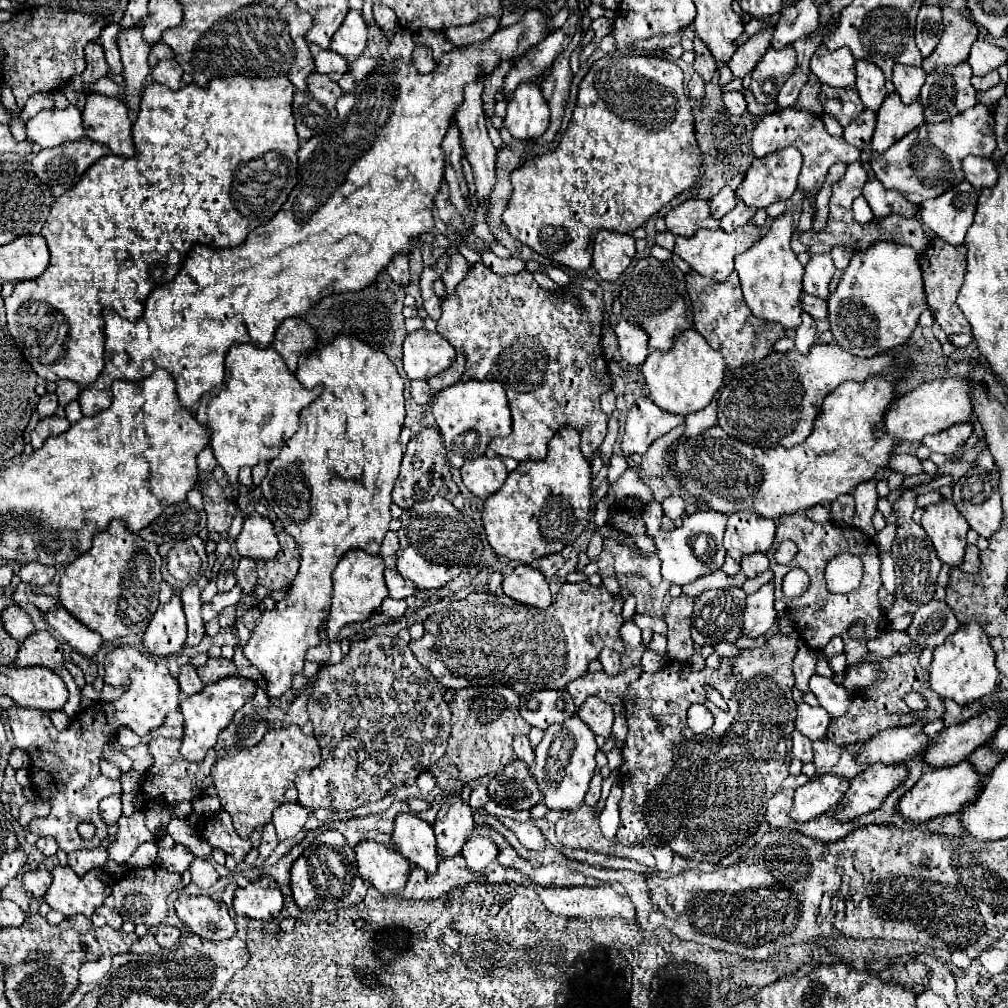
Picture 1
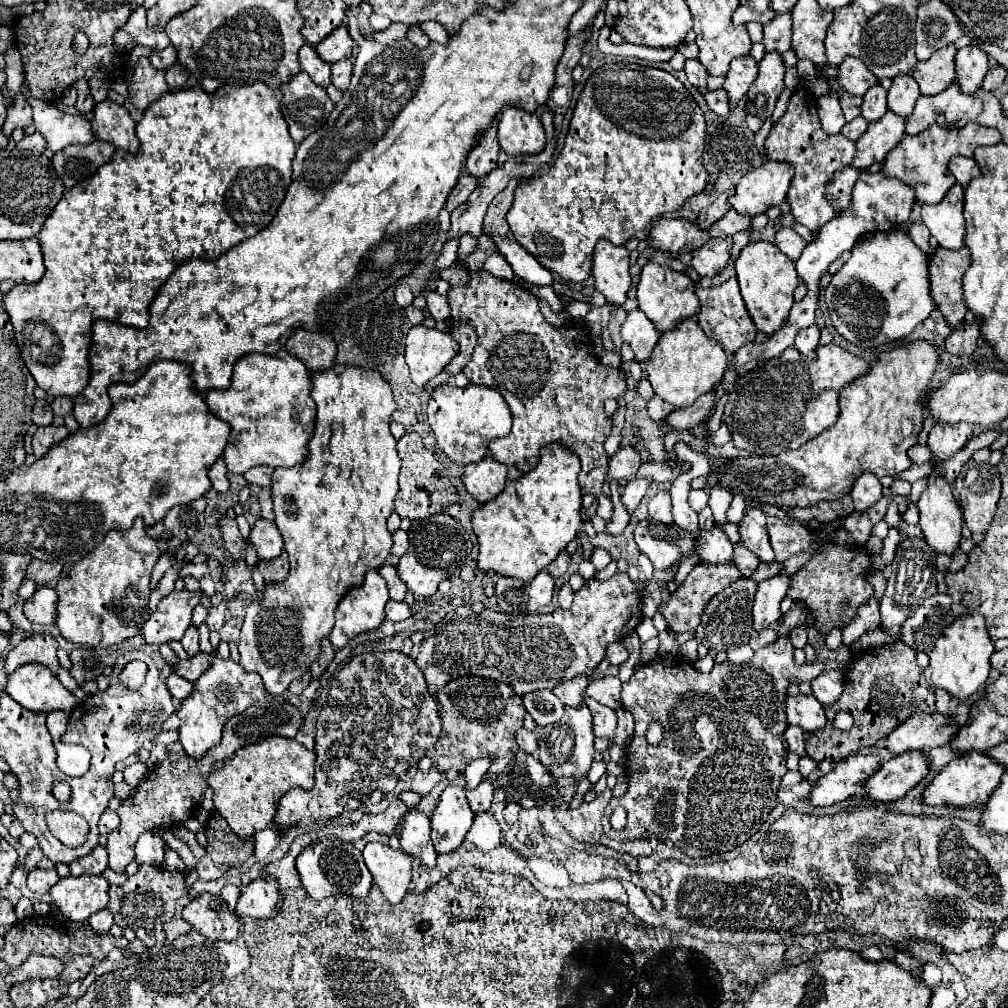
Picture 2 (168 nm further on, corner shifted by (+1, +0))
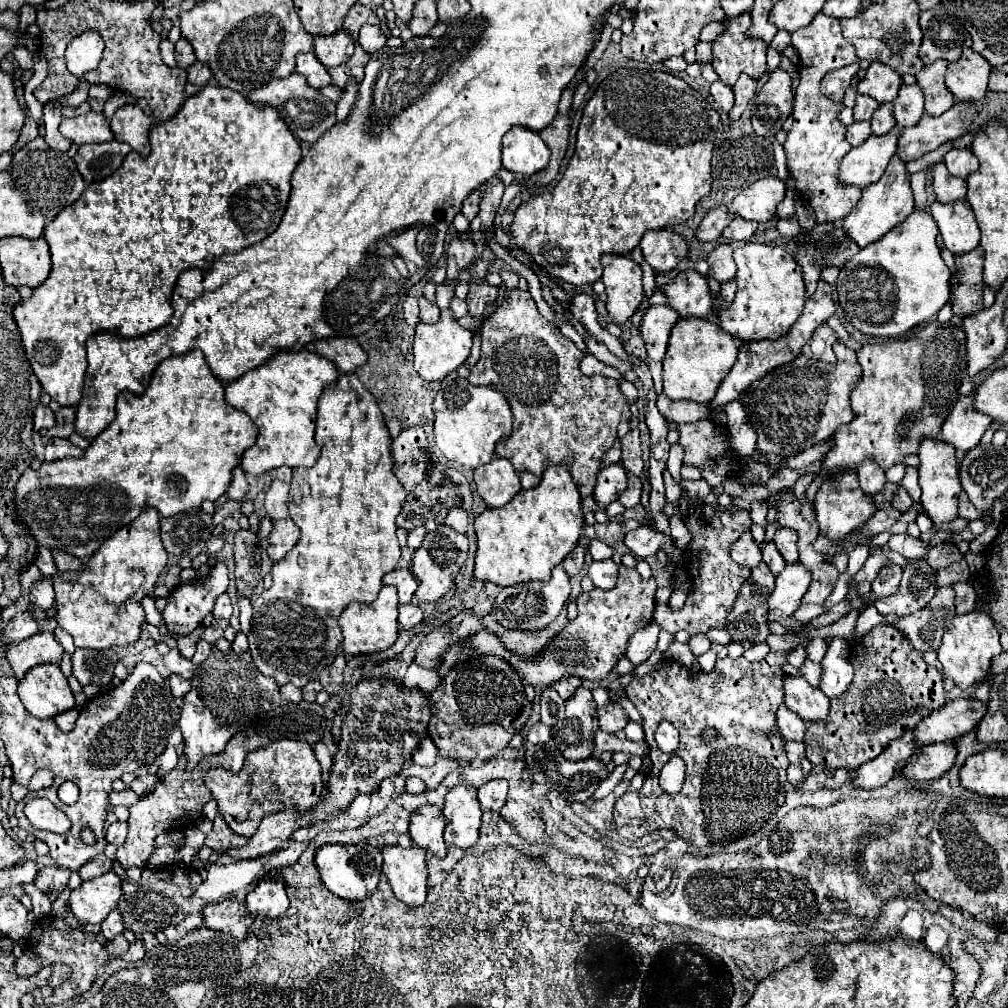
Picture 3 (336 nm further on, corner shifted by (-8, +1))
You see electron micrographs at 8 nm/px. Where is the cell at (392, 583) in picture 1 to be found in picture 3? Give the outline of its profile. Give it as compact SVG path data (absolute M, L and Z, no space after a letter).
M396 568L392 572L388 572L384 576L384 584L392 584L398 588L398 600L402 604L410 602L410 598L414 596L418 584L416 584L416 578L410 574L408 568Z

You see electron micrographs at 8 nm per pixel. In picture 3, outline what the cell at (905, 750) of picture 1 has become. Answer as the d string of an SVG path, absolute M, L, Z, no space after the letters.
M958 698L920 720L912 730L914 742L924 746L936 742L954 742L956 738L976 728L976 724L984 714L986 714L986 704L978 700Z

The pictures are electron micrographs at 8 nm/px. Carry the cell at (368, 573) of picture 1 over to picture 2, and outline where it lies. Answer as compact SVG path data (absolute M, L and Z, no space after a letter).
M371 569L365 575L361 589L349 591L335 611L337 623L331 631L331 643L335 649L345 647L353 637L377 629L385 619L385 603L389 601L385 579Z

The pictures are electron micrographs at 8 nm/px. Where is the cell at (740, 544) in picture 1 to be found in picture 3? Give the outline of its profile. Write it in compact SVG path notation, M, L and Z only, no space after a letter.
M766 542L766 544L764 544L762 560L770 566L770 570L772 570L774 574L782 572L782 568L786 566L786 560L784 560L784 558L782 558L782 554L774 548L774 542Z

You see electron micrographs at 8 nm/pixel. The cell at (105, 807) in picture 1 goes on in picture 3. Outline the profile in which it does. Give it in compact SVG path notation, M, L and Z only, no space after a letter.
M116 820L116 822L112 822L112 824L108 826L108 830L106 830L106 840L112 842L112 844L116 844L116 846L120 846L120 844L126 840L126 832L128 832L128 824Z

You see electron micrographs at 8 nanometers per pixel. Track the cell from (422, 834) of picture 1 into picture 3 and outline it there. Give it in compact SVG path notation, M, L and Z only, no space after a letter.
M422 806L412 812L410 818L410 836L414 846L432 852L434 856L446 856L446 844L442 838L446 826L446 818L438 806Z

